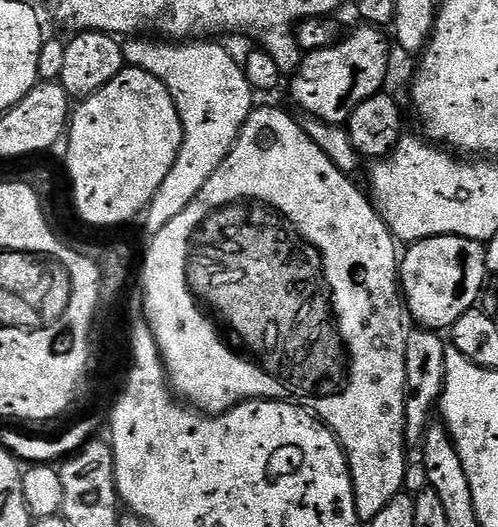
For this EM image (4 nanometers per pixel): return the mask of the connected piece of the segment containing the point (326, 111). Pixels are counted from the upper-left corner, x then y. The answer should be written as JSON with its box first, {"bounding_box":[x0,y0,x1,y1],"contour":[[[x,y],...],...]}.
{"bounding_box":[289,24,389,124],"contour":[[[364,24],[358,25],[358,30],[348,38],[342,37],[335,46],[322,50],[308,51],[301,59],[301,67],[292,75],[289,90],[293,93],[293,102],[310,118],[318,118],[334,124],[348,123],[351,112],[363,104],[371,96],[382,93],[386,89],[385,77],[389,74],[389,46],[380,29]]]}

